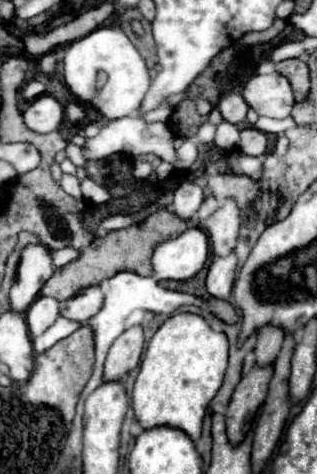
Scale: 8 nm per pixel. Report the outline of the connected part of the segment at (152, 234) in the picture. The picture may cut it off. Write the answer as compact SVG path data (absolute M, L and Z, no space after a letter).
M159 209L159 211L151 213L139 225L109 231L105 237L95 237L95 241L87 249L83 249L75 261L67 263L65 267L61 267L53 273L53 277L43 285L41 295L49 295L57 301L65 301L65 299L73 297L77 291L81 291L83 287L99 285L105 277L113 277L113 273L119 273L121 269L129 269L129 271L141 273L141 275L151 275L153 267L149 265L149 257L153 253L153 245L157 245L157 241L165 241L169 237L181 235L189 225L191 225L189 221L183 221L175 213L171 213L167 209Z

